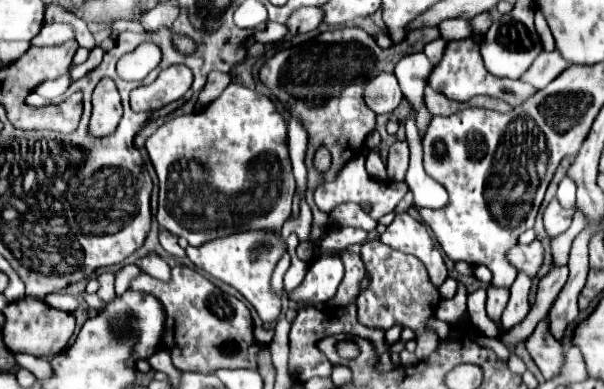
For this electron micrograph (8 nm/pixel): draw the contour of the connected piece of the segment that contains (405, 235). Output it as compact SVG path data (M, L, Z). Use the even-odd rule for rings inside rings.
M408 213L396 215L394 221L386 227L386 231L380 235L380 241L396 251L418 257L424 263L430 283L434 287L440 287L448 277L442 251L436 247L434 239L430 237L428 227L416 221L414 217L410 217Z

